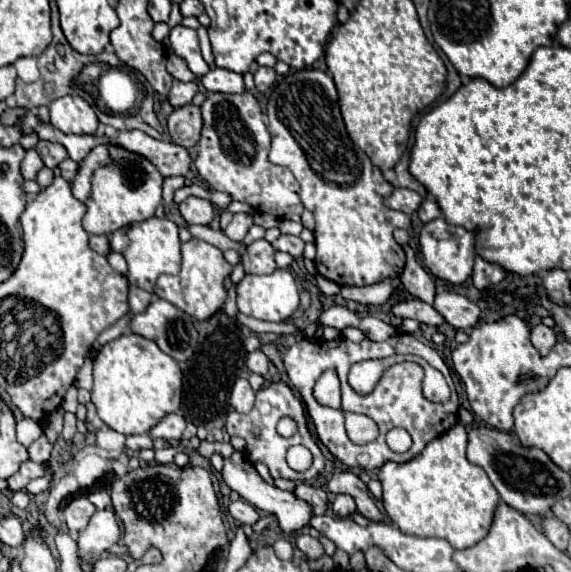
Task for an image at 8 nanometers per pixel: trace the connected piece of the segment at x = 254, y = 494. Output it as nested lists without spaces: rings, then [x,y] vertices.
[[[233,452],[233,456],[225,458],[225,464],[223,464],[223,470],[221,470],[221,476],[225,480],[225,484],[235,490],[243,500],[247,500],[249,504],[253,504],[255,508],[263,510],[263,512],[271,512],[277,516],[279,520],[279,526],[283,526],[283,532],[295,532],[295,530],[301,530],[309,520],[311,520],[311,508],[307,502],[299,500],[297,496],[293,496],[293,492],[283,492],[271,484],[267,484],[259,472],[255,470],[255,466],[247,460],[247,456],[243,452]]]

